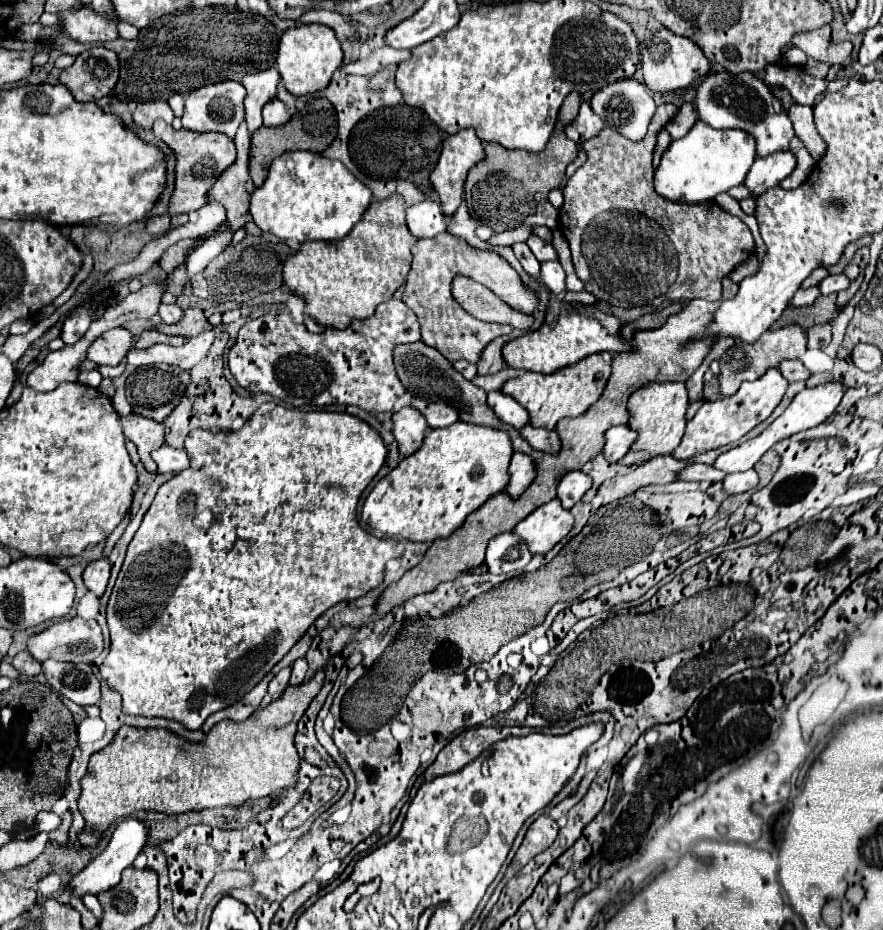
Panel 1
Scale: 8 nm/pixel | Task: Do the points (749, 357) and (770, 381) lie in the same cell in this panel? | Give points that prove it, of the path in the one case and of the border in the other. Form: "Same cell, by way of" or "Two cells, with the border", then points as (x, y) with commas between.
Two cells, with the border (722, 396), (732, 396), (738, 391), (744, 381), (756, 380), (768, 369), (772, 367), (778, 368)

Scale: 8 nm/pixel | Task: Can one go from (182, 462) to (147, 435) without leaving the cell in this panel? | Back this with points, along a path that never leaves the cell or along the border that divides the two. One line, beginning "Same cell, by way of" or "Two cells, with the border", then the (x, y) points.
Two cells, with the border (157, 474), (158, 466), (156, 465), (156, 462), (152, 459), (151, 454), (152, 451), (155, 451), (156, 449), (163, 447), (165, 444)

